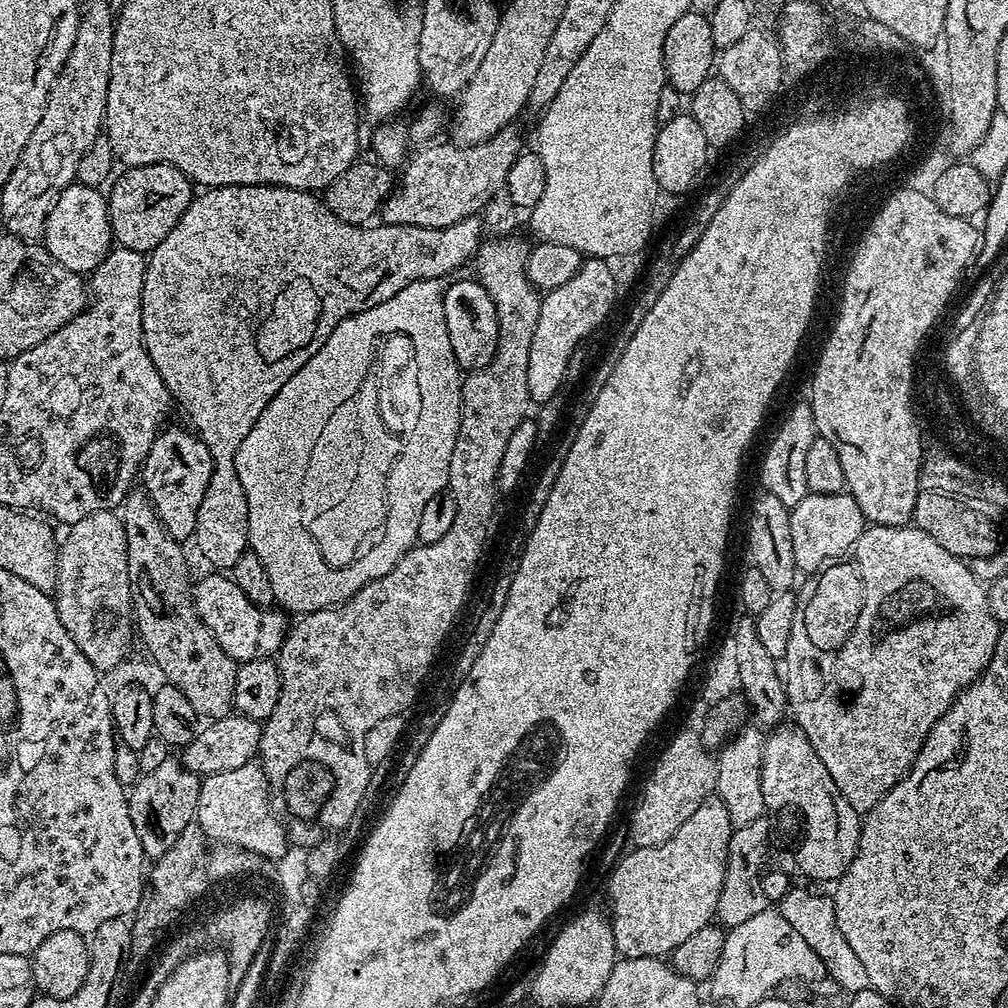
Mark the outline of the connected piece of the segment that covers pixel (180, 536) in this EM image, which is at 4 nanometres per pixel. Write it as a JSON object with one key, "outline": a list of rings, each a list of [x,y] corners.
{"outline":[[[178,428],[164,430],[157,435],[156,441],[150,446],[148,456],[144,460],[142,469],[143,491],[146,493],[149,503],[152,504],[153,511],[160,519],[160,525],[177,542],[184,542],[184,539],[191,537],[196,530],[196,519],[198,518],[198,506],[202,506],[202,494],[206,494],[206,486],[210,482],[212,473],[212,459],[210,450],[200,440],[200,437],[191,431],[182,432]]]}

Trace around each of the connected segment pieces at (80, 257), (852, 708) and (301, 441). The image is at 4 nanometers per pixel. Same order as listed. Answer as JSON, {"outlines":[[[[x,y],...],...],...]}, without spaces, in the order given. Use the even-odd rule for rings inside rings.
{"outlines":[[[[70,183],[54,202],[46,218],[42,246],[66,270],[90,274],[108,257],[114,247],[112,227],[108,217],[108,201],[100,188]]],[[[874,524],[865,527],[858,542],[854,542],[847,559],[858,568],[858,576],[864,580],[864,596],[866,596],[862,618],[858,622],[854,636],[848,640],[848,644],[844,646],[840,654],[828,656],[826,652],[824,654],[816,652],[816,648],[810,644],[806,632],[800,626],[800,619],[797,618],[790,630],[790,646],[786,646],[786,654],[782,661],[782,676],[786,681],[786,695],[791,719],[797,728],[804,731],[806,738],[810,738],[810,746],[814,746],[818,758],[822,758],[822,766],[830,770],[830,778],[834,778],[834,786],[842,790],[842,798],[846,798],[846,802],[850,802],[850,806],[854,806],[856,812],[867,814],[912,769],[916,755],[920,753],[920,747],[924,745],[924,740],[938,722],[940,715],[952,705],[953,700],[960,695],[961,691],[984,671],[994,654],[994,646],[1000,637],[1002,625],[999,620],[992,617],[985,585],[983,583],[980,585],[979,578],[967,568],[969,565],[963,559],[944,550],[942,546],[938,546],[934,538],[917,526],[895,528]]],[[[443,279],[439,280],[419,280],[418,282],[414,282],[410,286],[406,286],[406,290],[398,290],[398,294],[394,294],[394,298],[390,298],[386,302],[382,302],[378,306],[374,306],[370,310],[366,310],[362,314],[358,314],[357,316],[351,316],[350,318],[346,318],[342,322],[338,322],[338,326],[334,326],[334,334],[330,334],[330,338],[326,338],[326,342],[322,346],[322,350],[318,350],[318,354],[314,354],[314,358],[310,358],[310,362],[306,362],[306,366],[302,366],[302,370],[298,370],[298,374],[294,378],[290,378],[290,382],[286,386],[282,386],[282,390],[278,394],[274,394],[274,398],[270,402],[270,406],[266,406],[266,410],[262,410],[262,414],[258,418],[258,422],[254,422],[254,430],[250,430],[250,434],[246,434],[246,438],[242,438],[242,446],[238,446],[238,454],[236,455],[236,469],[238,470],[238,478],[242,478],[242,490],[246,490],[246,502],[248,503],[248,546],[249,549],[254,553],[258,554],[258,558],[262,558],[262,566],[266,566],[266,574],[270,577],[270,586],[274,590],[274,601],[281,609],[287,610],[289,613],[296,612],[295,614],[307,614],[309,612],[317,612],[318,610],[322,610],[323,608],[331,608],[333,606],[339,606],[344,603],[345,600],[348,600],[356,593],[358,590],[362,590],[362,586],[366,586],[370,583],[371,579],[368,576],[368,568],[364,568],[364,563],[355,564],[355,567],[348,568],[347,570],[330,570],[328,568],[328,564],[322,558],[322,554],[320,553],[320,547],[316,545],[314,542],[314,538],[309,534],[306,530],[306,526],[304,525],[307,520],[310,520],[312,516],[314,516],[314,506],[326,506],[326,496],[324,494],[320,494],[320,490],[326,490],[326,484],[328,484],[328,454],[364,454],[366,456],[366,460],[368,462],[390,462],[390,458],[396,458],[396,461],[392,463],[392,471],[390,473],[390,482],[386,486],[386,496],[388,497],[388,517],[384,519],[384,527],[382,531],[379,533],[378,539],[375,543],[378,545],[379,548],[405,548],[406,550],[402,550],[402,554],[405,556],[410,549],[417,547],[418,544],[418,521],[422,519],[422,509],[425,508],[426,502],[430,502],[430,498],[434,498],[437,494],[442,491],[445,491],[448,486],[448,479],[450,478],[450,454],[454,454],[454,442],[460,436],[460,386],[462,383],[462,373],[460,367],[458,366],[458,362],[454,358],[454,349],[450,347],[450,334],[446,332],[446,310],[444,309],[444,289],[446,287],[445,281]],[[400,330],[406,330],[411,332],[411,335],[415,337],[415,346],[416,349],[419,351],[419,372],[420,372],[420,384],[423,389],[423,399],[422,399],[422,410],[420,414],[420,426],[418,429],[417,437],[414,438],[411,443],[407,444],[405,448],[401,448],[399,440],[396,439],[395,436],[392,435],[391,432],[388,431],[387,426],[384,425],[382,422],[382,418],[380,417],[380,389],[378,387],[378,381],[375,375],[369,374],[370,369],[373,367],[374,364],[374,352],[372,356],[372,347],[377,344],[381,338],[387,338],[390,335],[394,335],[398,333]]]]}

